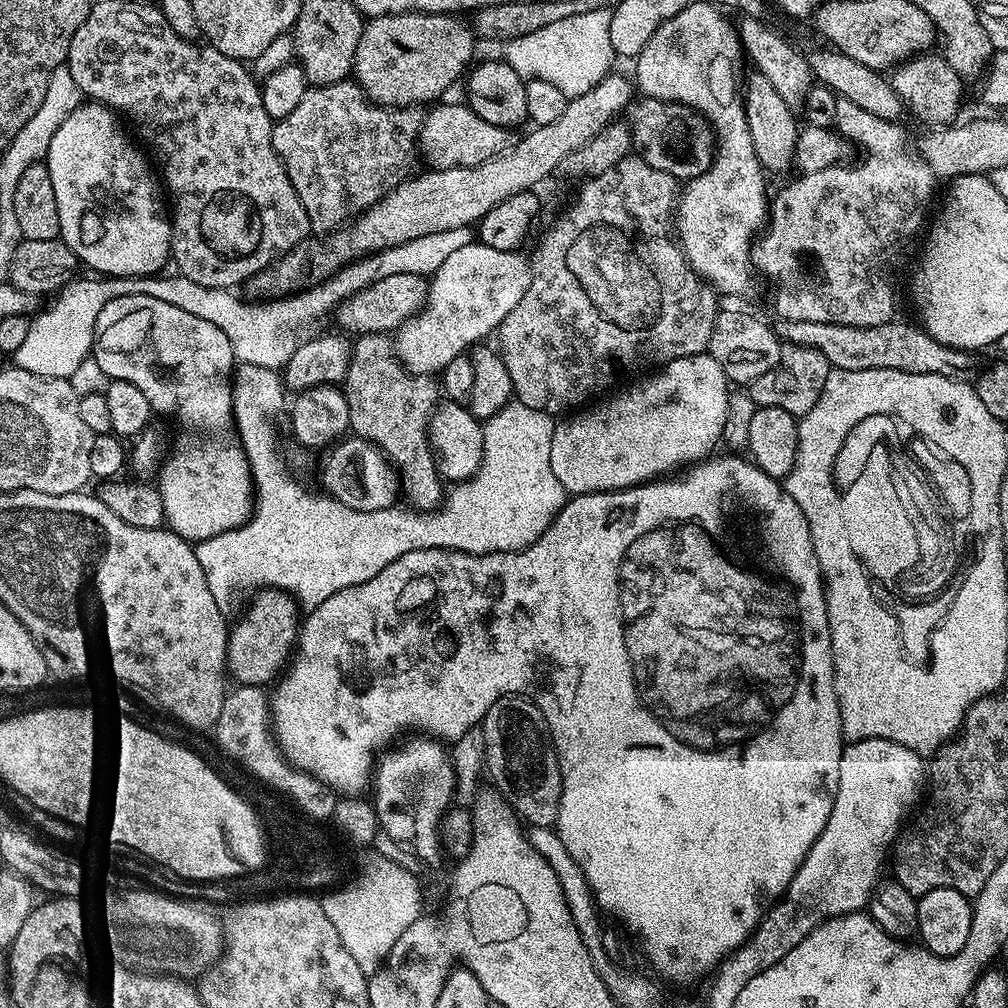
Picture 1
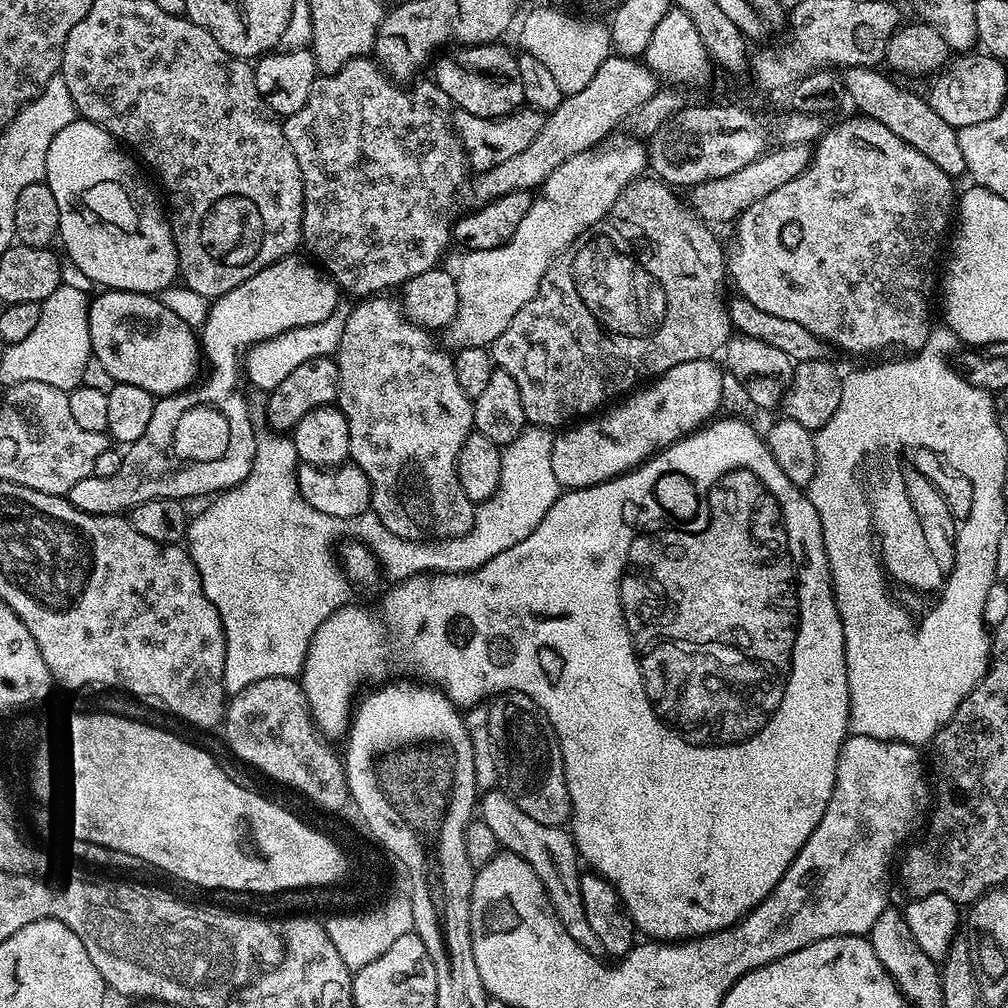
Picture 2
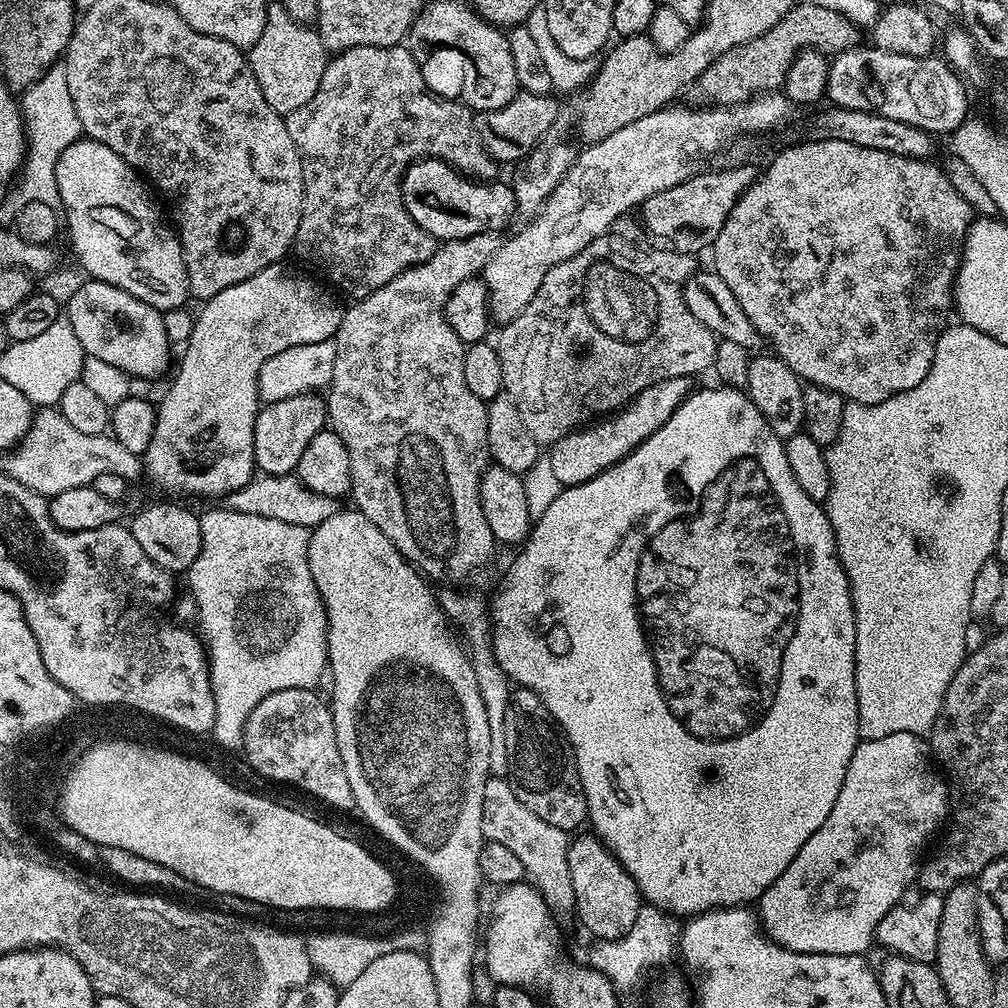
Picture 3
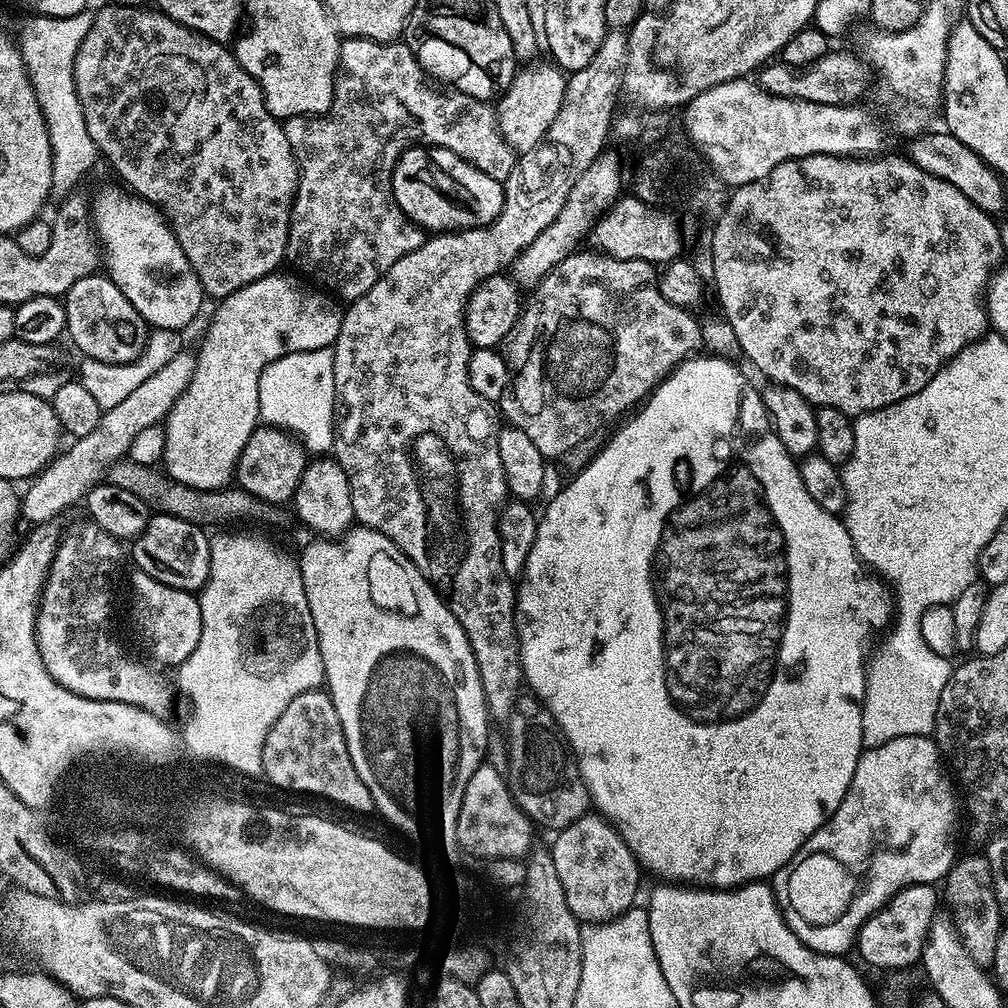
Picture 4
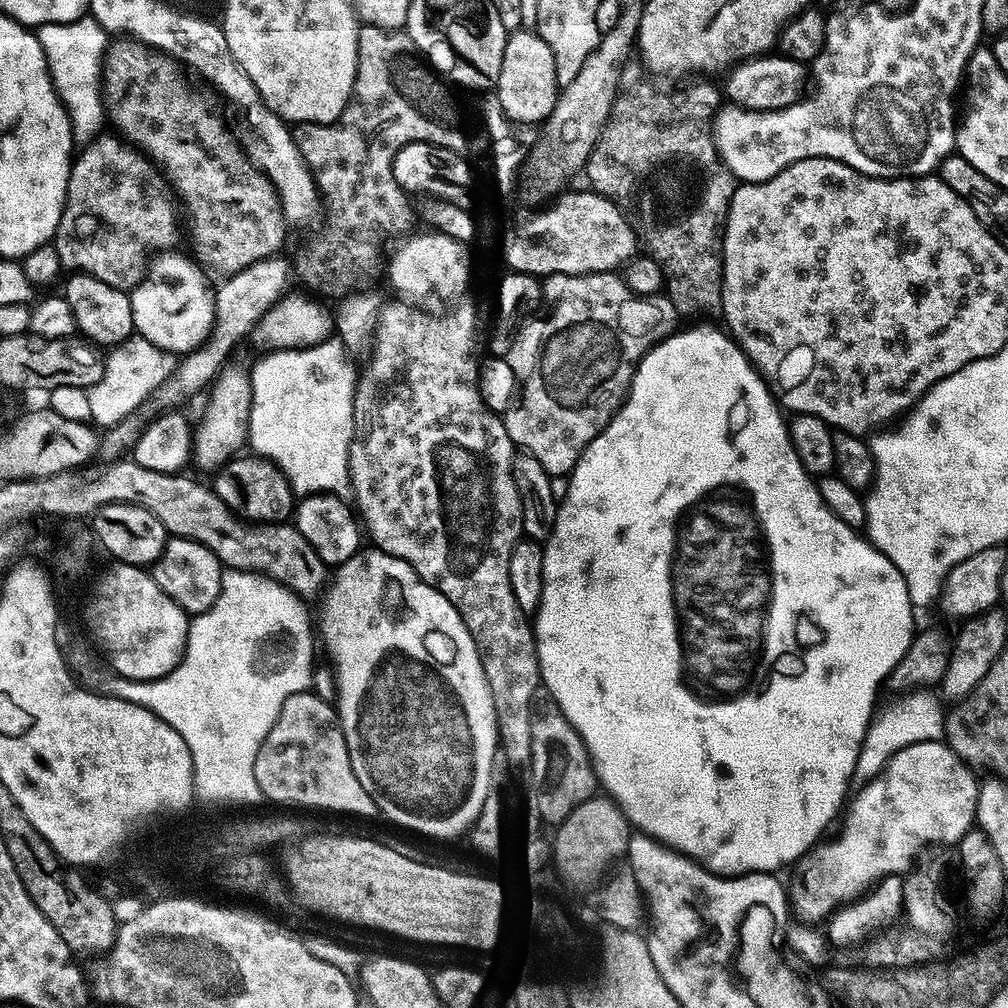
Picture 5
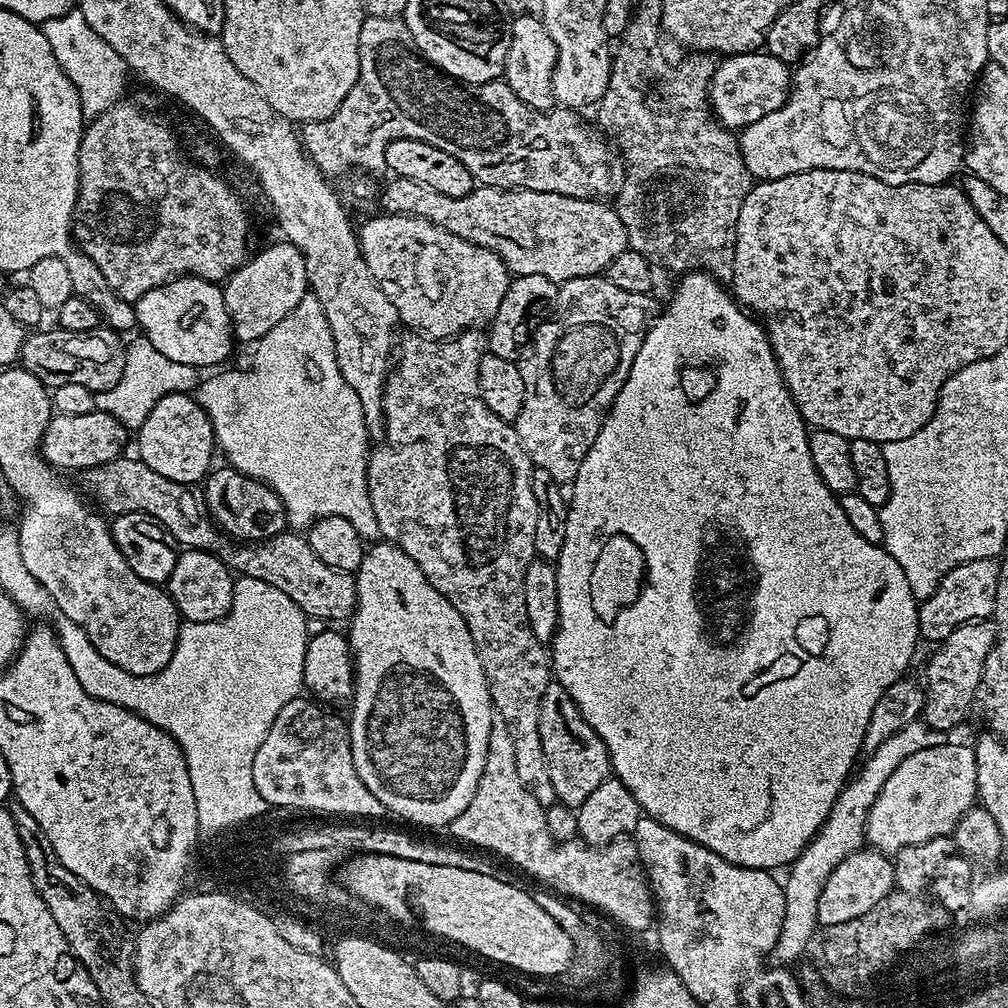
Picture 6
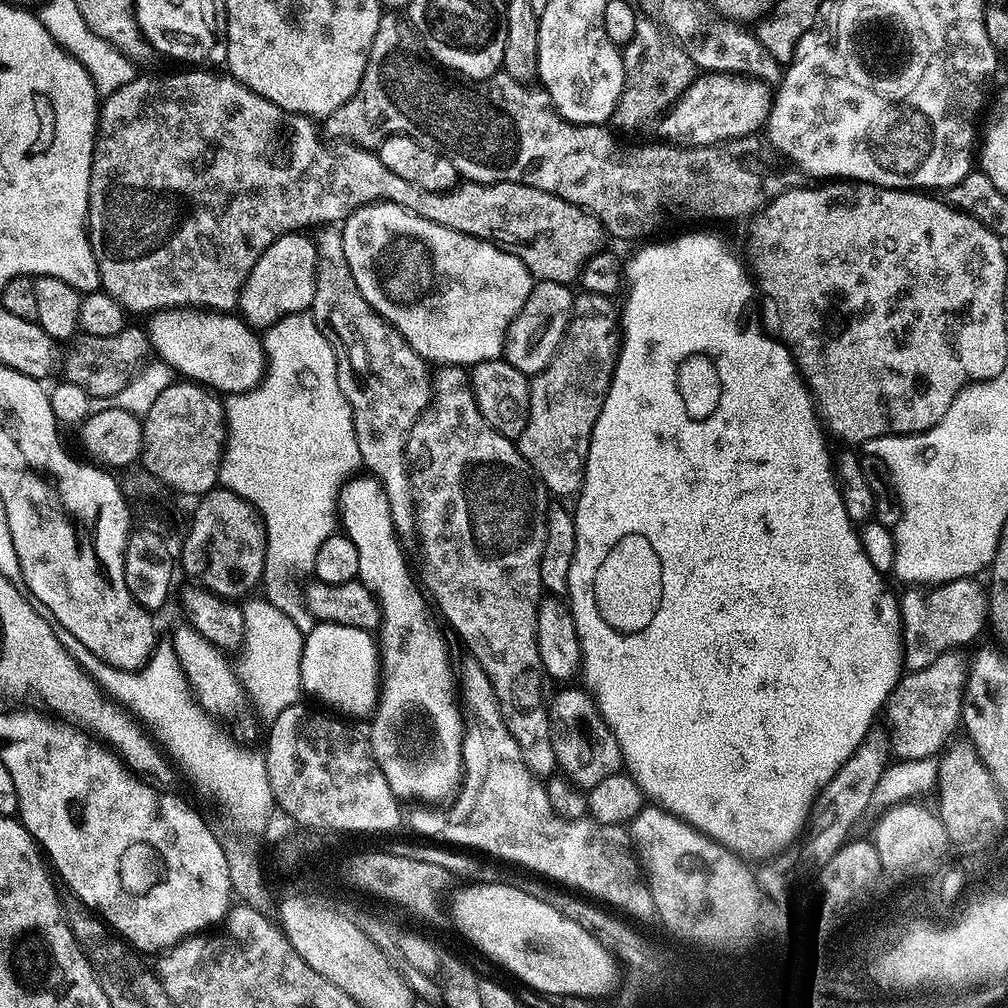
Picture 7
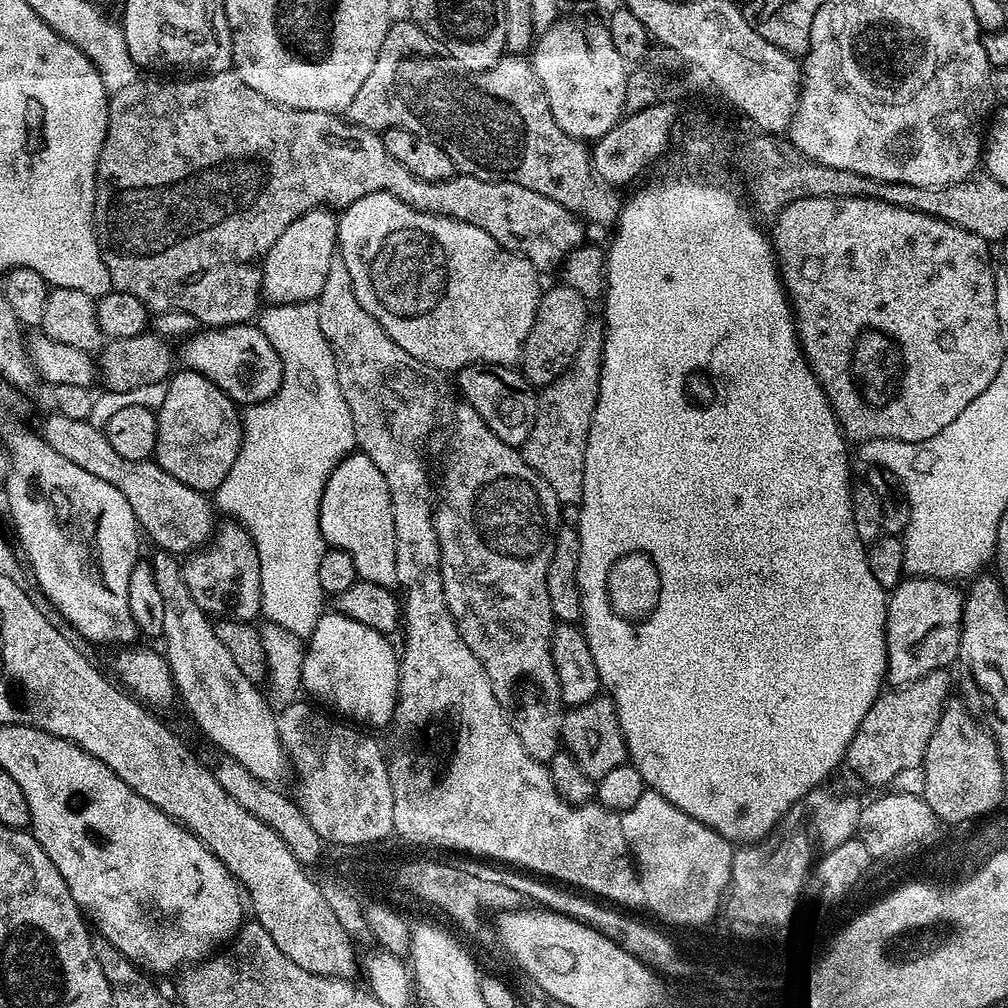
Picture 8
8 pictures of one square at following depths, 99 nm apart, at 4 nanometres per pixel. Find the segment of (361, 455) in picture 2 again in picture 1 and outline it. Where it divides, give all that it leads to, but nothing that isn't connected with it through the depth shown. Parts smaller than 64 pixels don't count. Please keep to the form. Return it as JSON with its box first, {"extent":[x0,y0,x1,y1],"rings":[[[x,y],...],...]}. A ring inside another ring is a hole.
{"extent":[343,332,446,512],"rings":[[[366,332],[355,337],[352,346],[352,358],[348,373],[343,382],[344,397],[350,406],[348,419],[351,431],[357,437],[368,439],[384,452],[384,455],[395,465],[399,473],[399,483],[402,485],[402,496],[413,509],[421,512],[431,512],[440,507],[445,495],[446,484],[436,467],[436,454],[432,441],[428,436],[428,425],[432,422],[432,414],[436,405],[441,403],[442,388],[436,384],[431,375],[409,372],[399,356],[396,355],[396,345],[391,335],[382,332]]]}

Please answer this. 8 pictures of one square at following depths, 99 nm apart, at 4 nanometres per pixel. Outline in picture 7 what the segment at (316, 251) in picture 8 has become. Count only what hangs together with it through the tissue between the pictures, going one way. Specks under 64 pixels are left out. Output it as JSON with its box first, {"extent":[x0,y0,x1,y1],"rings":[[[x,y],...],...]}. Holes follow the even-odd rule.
{"extent":[239,232,316,330],"rings":[[[288,232],[280,236],[254,262],[254,270],[240,291],[239,315],[245,324],[257,330],[267,330],[295,312],[308,312],[314,298],[316,281],[316,241],[311,235],[300,232]]]}

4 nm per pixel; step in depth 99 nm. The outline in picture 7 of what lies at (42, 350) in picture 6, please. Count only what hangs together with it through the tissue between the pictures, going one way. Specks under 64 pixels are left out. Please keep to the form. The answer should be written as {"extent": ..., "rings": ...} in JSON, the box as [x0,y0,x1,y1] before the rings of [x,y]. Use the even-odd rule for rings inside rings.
{"extent":[63,326,150,397],"rings":[[[125,326],[118,334],[110,334],[110,338],[94,338],[83,334],[63,349],[63,379],[74,382],[74,386],[82,386],[93,397],[116,395],[131,382],[142,365],[149,359],[150,345],[148,333],[143,327]],[[69,347],[69,348],[68,348]]]}

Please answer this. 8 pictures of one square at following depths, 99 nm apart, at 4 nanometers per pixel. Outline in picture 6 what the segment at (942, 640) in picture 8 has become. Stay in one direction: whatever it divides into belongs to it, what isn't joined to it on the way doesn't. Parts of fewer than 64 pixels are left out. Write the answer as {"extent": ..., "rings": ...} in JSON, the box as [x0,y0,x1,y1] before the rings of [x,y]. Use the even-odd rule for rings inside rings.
{"extent":[919,558,1000,642],"rings":[[[978,558],[974,562],[962,562],[962,566],[954,566],[950,574],[941,578],[934,594],[930,594],[919,605],[921,637],[925,641],[939,642],[958,626],[987,621],[994,610],[999,577],[1000,561],[996,558]]]}

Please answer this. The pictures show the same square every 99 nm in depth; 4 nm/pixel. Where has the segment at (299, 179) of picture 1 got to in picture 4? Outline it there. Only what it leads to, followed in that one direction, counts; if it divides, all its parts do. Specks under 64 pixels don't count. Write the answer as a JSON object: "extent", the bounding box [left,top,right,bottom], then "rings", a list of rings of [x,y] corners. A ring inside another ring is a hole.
{"extent":[283,36,510,302],"rings":[[[350,36],[340,41],[334,98],[327,112],[319,116],[290,116],[283,121],[286,142],[290,142],[296,167],[300,170],[284,255],[287,263],[297,268],[292,267],[297,273],[323,286],[329,293],[337,292],[344,302],[366,294],[398,258],[406,258],[406,254],[418,247],[421,229],[400,209],[392,193],[392,175],[407,148],[431,146],[454,150],[458,158],[483,168],[490,178],[503,182],[508,176],[510,149],[496,127],[495,107],[487,100],[476,100],[455,90],[446,90],[446,98],[440,98],[437,85],[428,83],[432,83],[428,73],[407,44],[387,44]]]}

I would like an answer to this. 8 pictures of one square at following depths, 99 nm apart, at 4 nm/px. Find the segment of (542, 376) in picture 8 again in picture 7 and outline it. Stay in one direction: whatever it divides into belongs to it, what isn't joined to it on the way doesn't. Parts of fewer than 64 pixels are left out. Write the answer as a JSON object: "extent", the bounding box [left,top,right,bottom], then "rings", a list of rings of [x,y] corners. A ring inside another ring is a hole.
{"extent":[502,280,574,378],"rings":[[[536,280],[533,283],[529,297],[526,298],[526,302],[522,302],[522,308],[513,317],[504,335],[502,356],[510,366],[514,366],[514,370],[523,372],[529,378],[535,376],[537,372],[544,371],[546,364],[543,359],[532,360],[536,356],[536,347],[539,346],[540,340],[555,341],[568,327],[574,299],[572,290],[569,285],[549,280]]]}

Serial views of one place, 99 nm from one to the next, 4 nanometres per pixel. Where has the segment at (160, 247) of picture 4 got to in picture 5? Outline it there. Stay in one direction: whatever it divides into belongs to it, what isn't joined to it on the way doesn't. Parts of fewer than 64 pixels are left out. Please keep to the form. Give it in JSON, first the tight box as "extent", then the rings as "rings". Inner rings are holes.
{"extent":[131,250,216,354],"rings":[[[164,250],[160,256],[148,264],[143,279],[135,288],[131,289],[132,298],[132,326],[139,335],[145,336],[156,347],[164,348],[175,354],[187,354],[194,351],[208,336],[214,322],[214,306],[216,294],[213,285],[208,285],[205,269],[191,255]]]}

